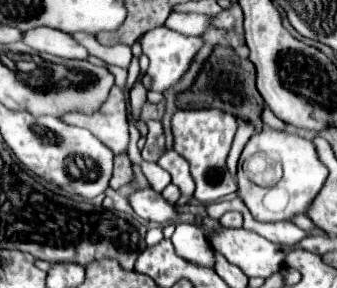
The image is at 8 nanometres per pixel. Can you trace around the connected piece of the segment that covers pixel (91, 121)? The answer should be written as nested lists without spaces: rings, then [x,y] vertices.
[[[118,85],[112,87],[106,105],[102,105],[98,113],[94,115],[70,113],[62,117],[62,121],[92,131],[116,155],[128,151],[130,133],[128,133],[128,119],[126,119],[126,95]]]

